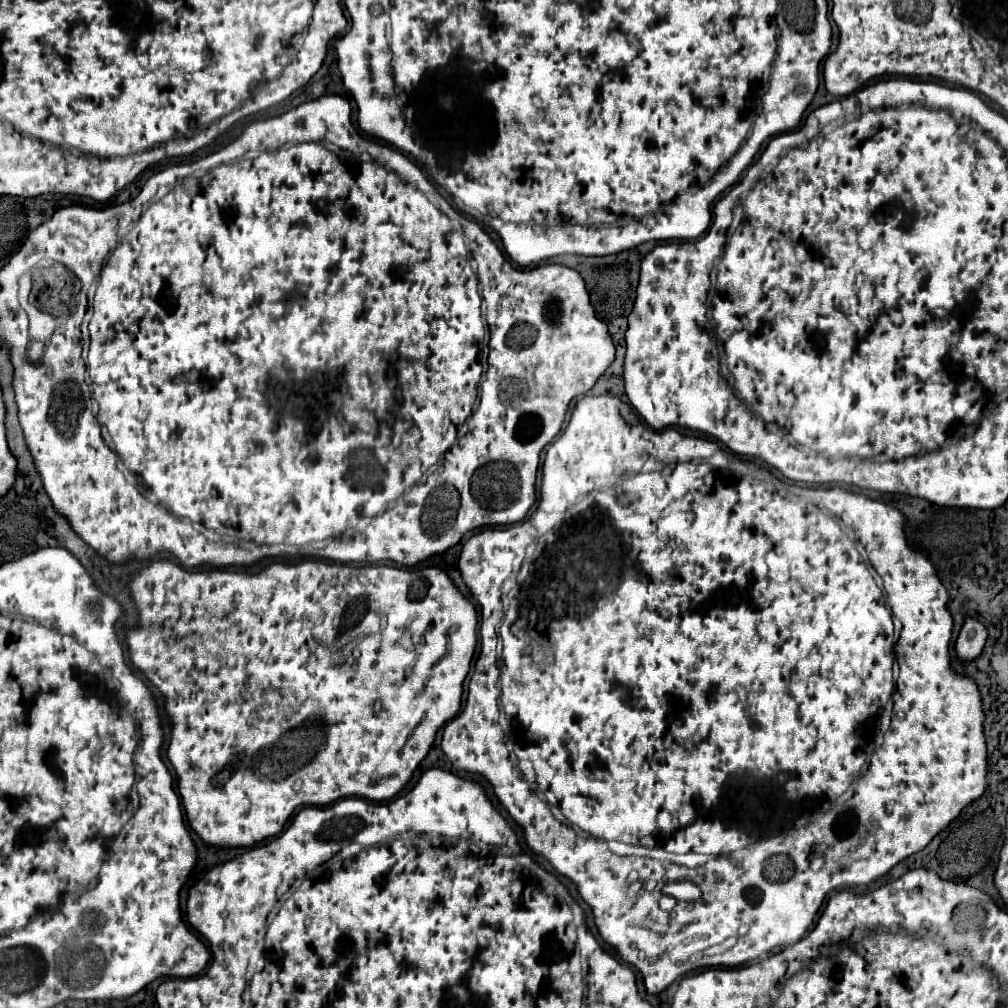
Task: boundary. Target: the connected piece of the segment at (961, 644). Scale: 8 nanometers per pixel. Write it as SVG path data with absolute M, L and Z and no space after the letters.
M965 618L965 624L959 632L959 638L957 638L957 656L963 658L963 660L975 660L983 646L985 646L985 640L987 640L987 628L983 626L981 620L977 618Z

